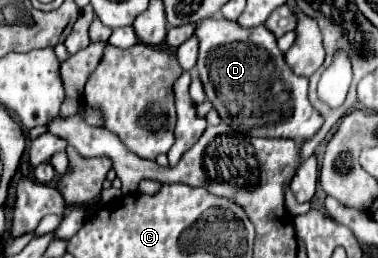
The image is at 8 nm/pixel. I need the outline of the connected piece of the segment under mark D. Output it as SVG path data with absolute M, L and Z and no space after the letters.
M206 18L198 22L194 32L200 42L196 72L204 84L208 100L214 104L222 120L240 134L248 136L282 136L282 138L312 138L324 124L308 102L308 78L296 76L284 62L284 54L276 46L276 36L266 26L242 28L226 18Z

